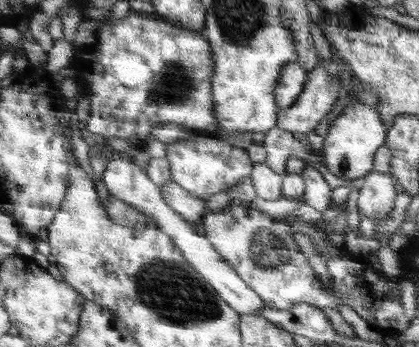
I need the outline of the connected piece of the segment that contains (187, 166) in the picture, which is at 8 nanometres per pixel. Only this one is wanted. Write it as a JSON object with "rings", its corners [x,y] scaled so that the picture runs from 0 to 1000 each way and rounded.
{"rings":[[[487,389],[396,412],[394,452],[411,493],[408,522],[473,573],[492,576],[511,556],[539,553],[604,499],[606,473],[587,429]]]}

